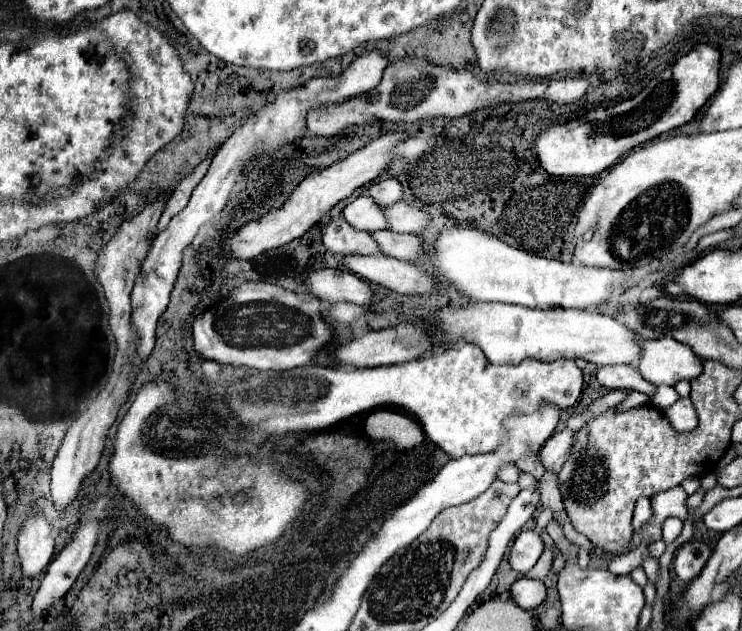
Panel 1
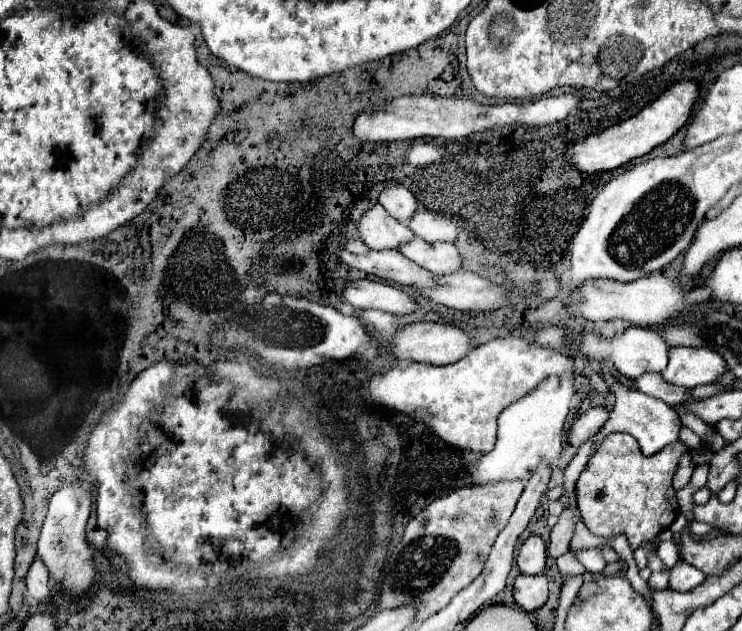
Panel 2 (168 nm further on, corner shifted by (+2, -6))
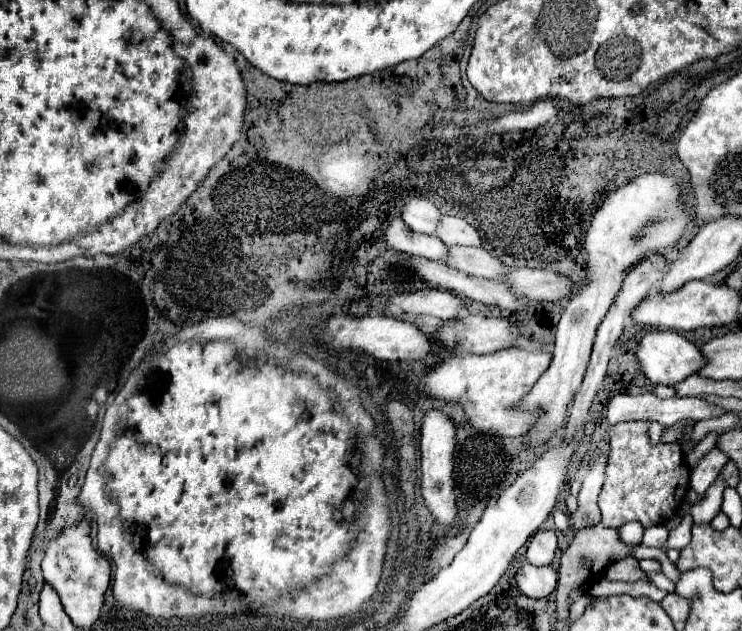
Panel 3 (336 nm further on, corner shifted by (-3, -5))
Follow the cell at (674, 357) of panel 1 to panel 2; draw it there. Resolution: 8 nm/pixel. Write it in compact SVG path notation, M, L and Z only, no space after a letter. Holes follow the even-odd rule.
M672 347L668 367L660 373L666 383L692 389L696 385L714 383L726 369L724 359L706 347Z

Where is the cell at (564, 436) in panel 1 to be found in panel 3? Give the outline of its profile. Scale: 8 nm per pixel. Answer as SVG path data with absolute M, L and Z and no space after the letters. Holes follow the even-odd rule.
M647 392L647 394L639 394L639 396L629 396L629 394L617 394L613 396L605 410L603 410L603 418L613 426L619 422L629 422L629 420L657 420L661 426L673 426L679 420L705 420L705 418L715 418L721 416L723 410L705 402L703 398L657 398L655 394Z

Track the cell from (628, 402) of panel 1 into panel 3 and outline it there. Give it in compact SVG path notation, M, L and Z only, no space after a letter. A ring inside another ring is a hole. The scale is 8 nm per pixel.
M629 522L629 524L625 524L625 526L619 528L621 540L629 542L629 544L639 544L641 538L643 538L643 532L645 532L645 528L639 522Z

